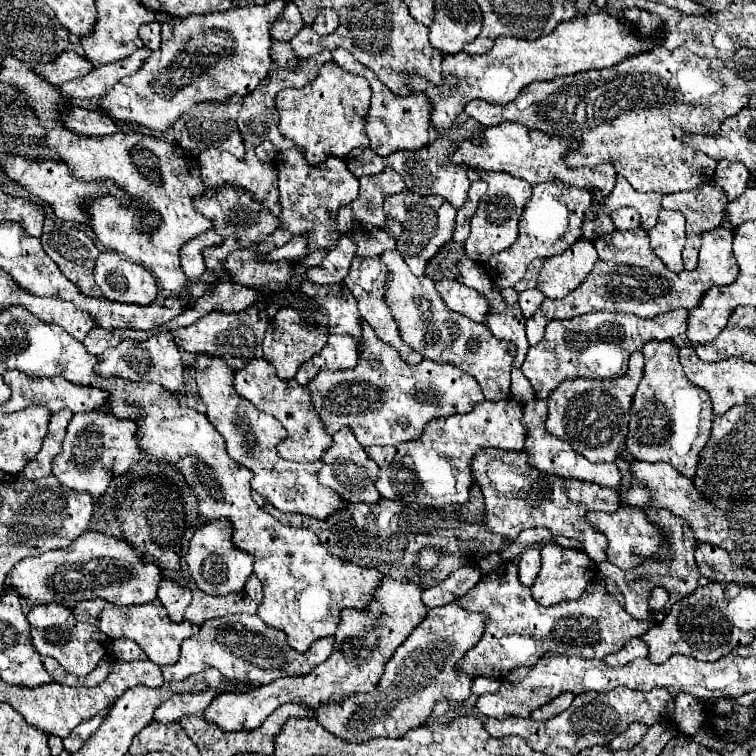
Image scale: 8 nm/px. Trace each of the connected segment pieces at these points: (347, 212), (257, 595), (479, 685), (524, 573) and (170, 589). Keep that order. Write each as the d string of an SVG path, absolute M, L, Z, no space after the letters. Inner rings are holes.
M341 207L337 213L337 233L342 234L351 231L353 223L355 223L355 217L353 217L351 207Z
M253 573L245 585L245 591L249 593L249 597L255 601L255 603L261 603L261 597L263 597L263 585L259 581L259 577Z
M475 677L473 681L473 695L483 695L483 693L495 693L499 689L501 681L495 679L495 677Z
M529 547L521 559L519 559L519 579L525 587L531 587L537 573L541 567L541 559L539 559L539 549L537 547Z
M163 579L159 585L157 597L165 605L169 617L173 621L181 621L185 609L189 607L189 601L191 601L191 589L179 585L173 579Z

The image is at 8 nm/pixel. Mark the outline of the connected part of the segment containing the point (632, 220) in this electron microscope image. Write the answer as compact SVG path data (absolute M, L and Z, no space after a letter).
M631 207L625 209L617 209L611 213L611 221L615 225L615 229L619 231L627 231L627 229L637 229L639 227L639 213Z

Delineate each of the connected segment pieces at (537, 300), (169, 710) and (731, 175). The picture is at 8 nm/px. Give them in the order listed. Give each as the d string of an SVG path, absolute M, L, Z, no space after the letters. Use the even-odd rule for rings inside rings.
M537 287L519 293L519 307L521 307L523 315L531 317L537 311L537 307L543 303L543 299L545 299L545 295Z
M207 689L201 693L181 693L181 695L173 695L171 699L167 699L163 705L159 705L153 713L153 721L157 723L171 723L177 721L177 717L189 717L193 713L201 713L211 699L217 695L217 691Z
M719 161L713 181L727 193L729 201L735 201L751 183L751 175L743 163Z

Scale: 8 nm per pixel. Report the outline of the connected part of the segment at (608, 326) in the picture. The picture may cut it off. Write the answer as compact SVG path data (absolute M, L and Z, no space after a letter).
M675 309L673 313L659 313L653 319L641 319L625 313L593 311L573 319L553 319L545 327L543 339L529 347L521 365L523 375L531 381L539 399L549 397L553 389L565 379L595 377L615 379L627 369L627 359L635 349L641 349L649 341L667 341L683 335L687 329L687 309Z

